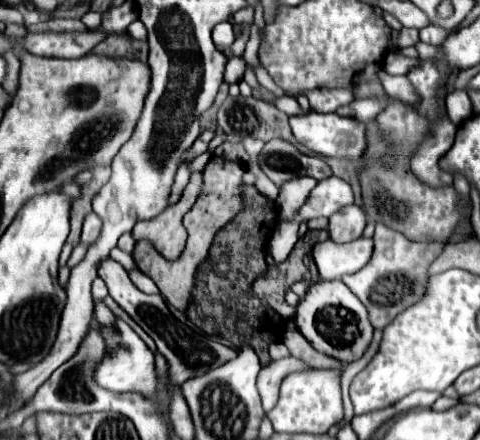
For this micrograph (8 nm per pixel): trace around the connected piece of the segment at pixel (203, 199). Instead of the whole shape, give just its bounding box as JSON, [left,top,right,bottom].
[133,156,247,314]

